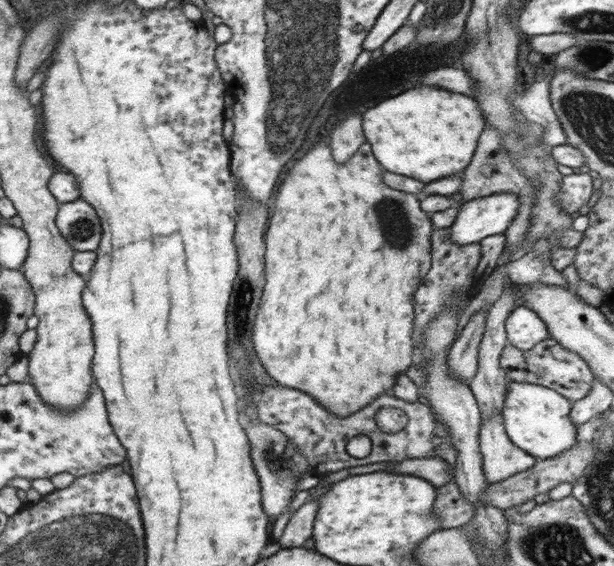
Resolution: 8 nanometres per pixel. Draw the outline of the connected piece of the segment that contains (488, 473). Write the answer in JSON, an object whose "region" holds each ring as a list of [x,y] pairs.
{"region":[[[502,411],[481,414],[479,442],[483,472],[488,484],[495,484],[530,469],[536,458],[517,448],[505,432]]]}

